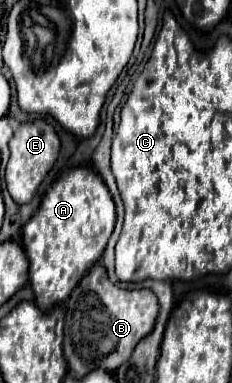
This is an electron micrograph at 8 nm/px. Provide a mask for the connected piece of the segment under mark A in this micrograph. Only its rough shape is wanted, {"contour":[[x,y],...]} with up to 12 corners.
{"contour":[[68,170],[22,230],[40,310],[100,260],[114,200]]}

